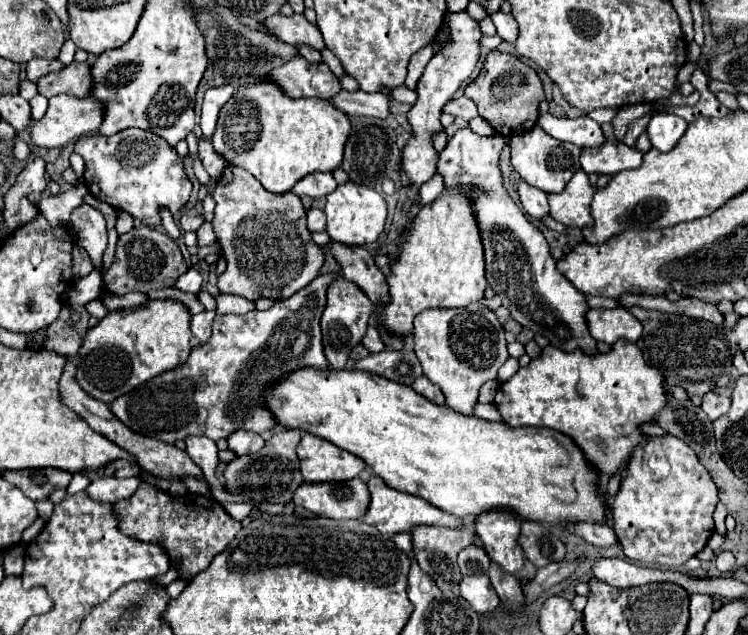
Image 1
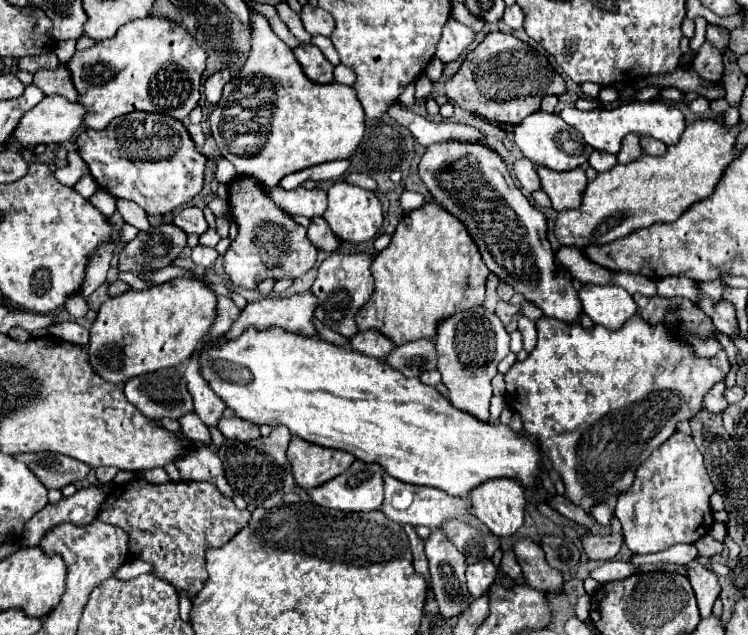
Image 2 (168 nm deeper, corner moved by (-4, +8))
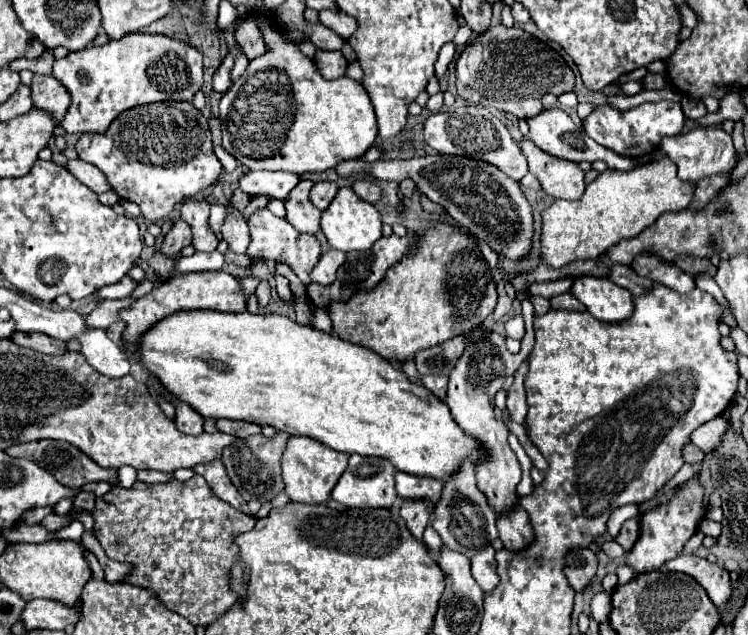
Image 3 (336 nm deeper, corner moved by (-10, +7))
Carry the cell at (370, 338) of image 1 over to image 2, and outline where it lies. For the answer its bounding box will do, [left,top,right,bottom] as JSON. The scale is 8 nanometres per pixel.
[348,330,394,360]

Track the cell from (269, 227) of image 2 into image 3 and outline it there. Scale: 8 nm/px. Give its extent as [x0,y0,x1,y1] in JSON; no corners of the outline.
[246,209,320,283]

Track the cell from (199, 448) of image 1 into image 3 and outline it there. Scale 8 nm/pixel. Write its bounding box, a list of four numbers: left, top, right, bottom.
[176,401,204,435]

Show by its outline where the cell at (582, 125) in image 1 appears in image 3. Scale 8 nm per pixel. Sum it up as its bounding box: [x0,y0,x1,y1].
[582,101,684,159]

